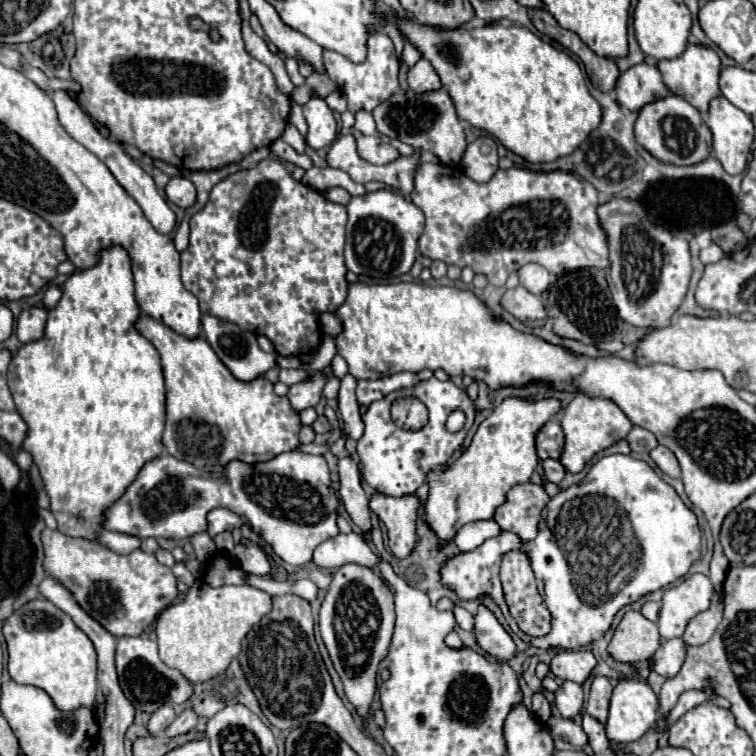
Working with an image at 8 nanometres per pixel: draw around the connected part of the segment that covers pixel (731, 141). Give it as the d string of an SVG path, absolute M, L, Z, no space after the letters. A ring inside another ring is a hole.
M716 96L704 118L712 132L712 156L728 174L740 174L746 168L748 152L754 140L754 126L748 114Z

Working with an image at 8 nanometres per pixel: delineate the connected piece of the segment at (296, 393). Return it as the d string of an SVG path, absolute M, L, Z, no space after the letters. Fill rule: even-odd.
M314 374L310 380L304 380L304 382L298 382L298 384L290 386L288 400L290 400L292 408L296 412L300 412L304 408L316 406L318 400L322 398L322 388L324 388L326 380L328 378L324 374Z

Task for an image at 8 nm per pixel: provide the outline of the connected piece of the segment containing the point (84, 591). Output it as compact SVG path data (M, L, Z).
M44 528L42 530L42 544L44 544L44 572L46 576L56 578L66 590L72 592L72 598L80 604L80 608L96 618L112 636L122 638L122 636L140 636L148 626L156 622L156 616L160 616L162 610L170 606L170 602L176 600L178 588L176 588L176 576L168 566L162 566L154 554L134 550L130 554L116 554L108 546L90 542L84 538L70 538L60 534L58 530Z

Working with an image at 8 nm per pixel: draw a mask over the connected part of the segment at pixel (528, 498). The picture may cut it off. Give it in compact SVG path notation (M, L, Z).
M524 482L516 484L506 494L506 502L498 506L494 520L502 530L510 530L520 536L522 542L530 542L538 534L542 510L550 502L544 486Z

